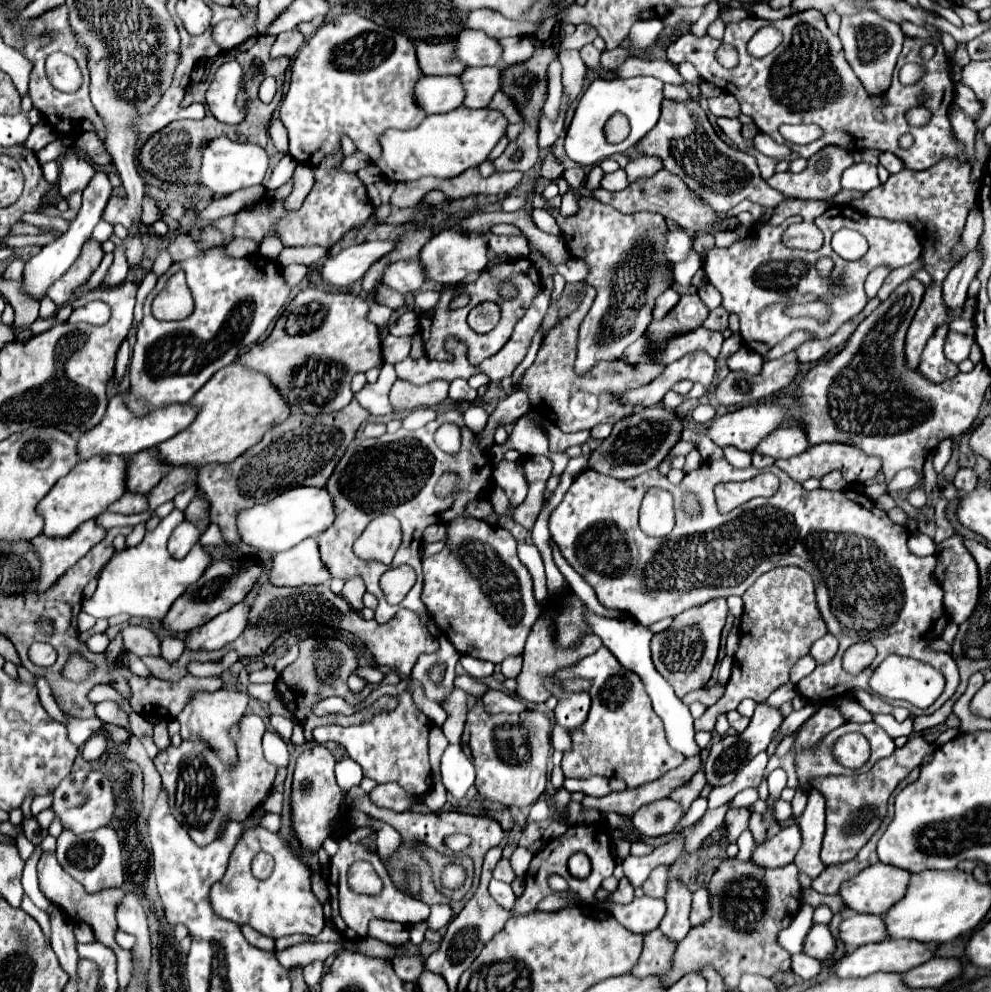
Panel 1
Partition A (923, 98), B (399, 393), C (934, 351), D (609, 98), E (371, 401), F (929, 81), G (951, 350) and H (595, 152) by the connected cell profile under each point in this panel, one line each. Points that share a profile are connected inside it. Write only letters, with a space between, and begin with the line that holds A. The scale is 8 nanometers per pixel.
A F
B
C
D H
E
G

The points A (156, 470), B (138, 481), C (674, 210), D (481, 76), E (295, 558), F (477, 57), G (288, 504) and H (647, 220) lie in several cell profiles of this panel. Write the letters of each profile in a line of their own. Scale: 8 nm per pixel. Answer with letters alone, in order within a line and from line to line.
A B
C
D
E
F
G
H

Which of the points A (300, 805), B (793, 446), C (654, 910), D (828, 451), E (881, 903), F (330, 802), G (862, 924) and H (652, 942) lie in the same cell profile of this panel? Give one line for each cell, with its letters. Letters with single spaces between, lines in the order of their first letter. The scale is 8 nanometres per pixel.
A F
B
C
D
E
G
H

